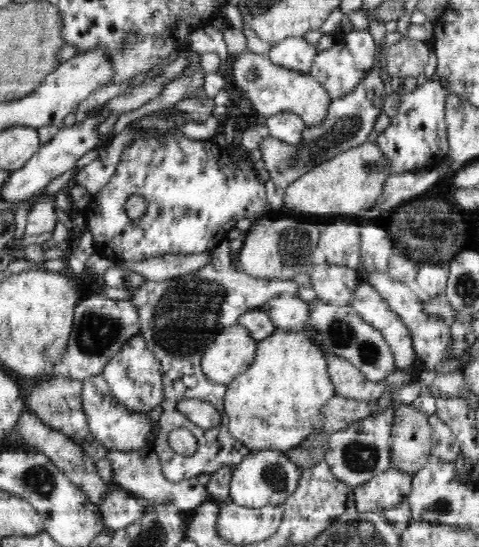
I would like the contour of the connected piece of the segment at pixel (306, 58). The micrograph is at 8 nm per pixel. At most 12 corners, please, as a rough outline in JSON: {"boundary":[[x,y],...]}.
{"boundary":[[292,36],[269,51],[272,62],[309,74],[316,47]]}

